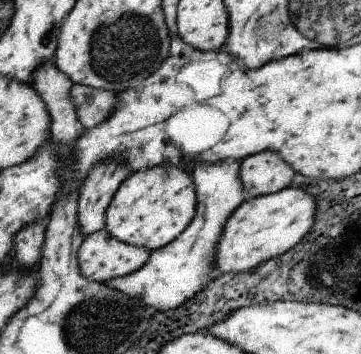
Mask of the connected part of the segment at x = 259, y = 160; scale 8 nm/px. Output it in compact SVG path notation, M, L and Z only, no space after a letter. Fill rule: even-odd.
M261 151L241 161L241 181L247 199L263 197L267 193L279 193L287 189L293 177L293 167L289 167L277 153Z

